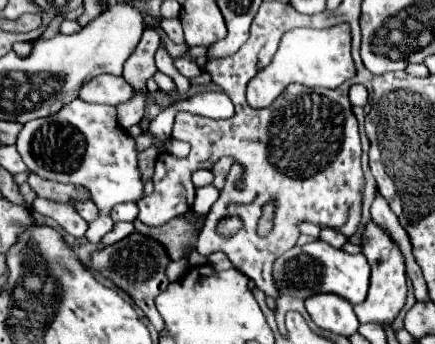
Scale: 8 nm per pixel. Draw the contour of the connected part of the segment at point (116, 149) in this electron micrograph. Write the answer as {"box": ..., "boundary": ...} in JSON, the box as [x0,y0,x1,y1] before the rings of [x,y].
{"box":[17,100,143,244],"boundary":[[[73,100],[57,114],[31,120],[17,136],[17,150],[31,172],[45,180],[81,184],[93,194],[93,202],[103,210],[103,218],[89,224],[85,238],[99,244],[103,234],[113,228],[109,210],[119,202],[137,202],[143,194],[141,174],[137,170],[135,140],[119,126],[117,110],[105,104],[87,104]]]}

